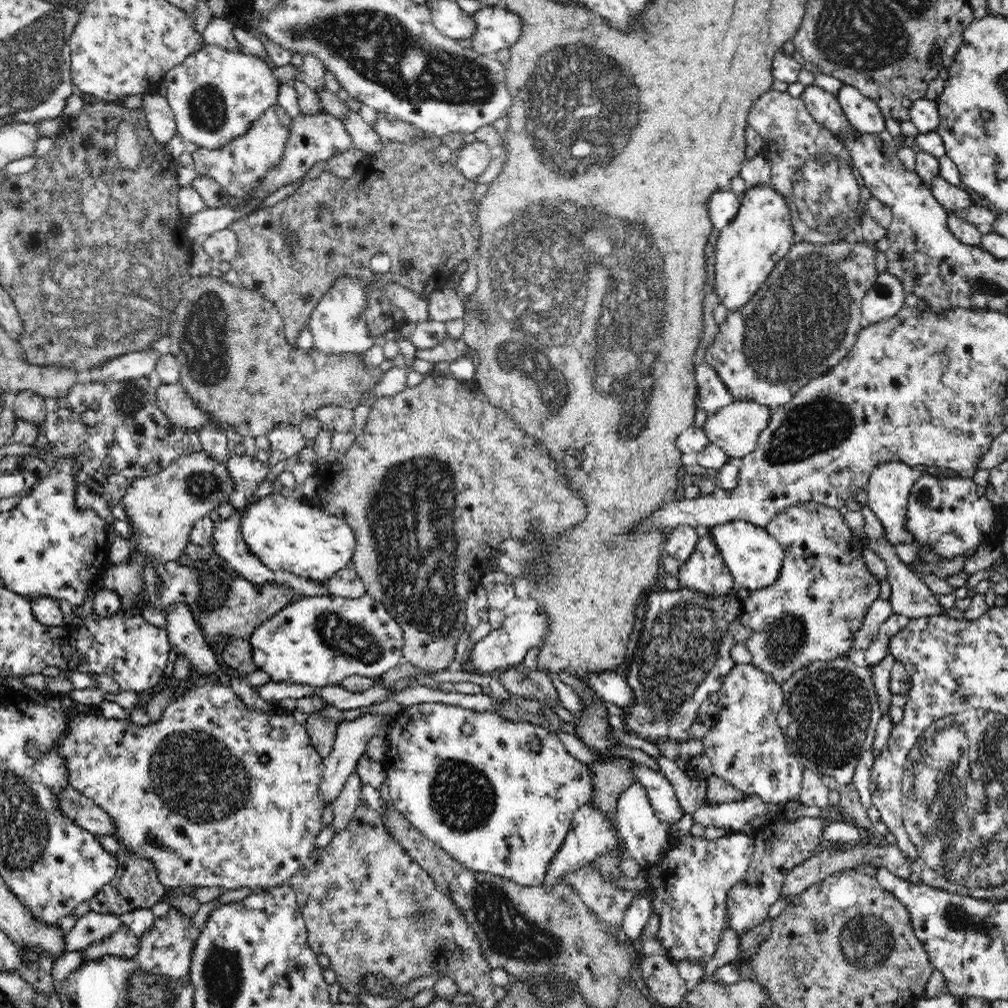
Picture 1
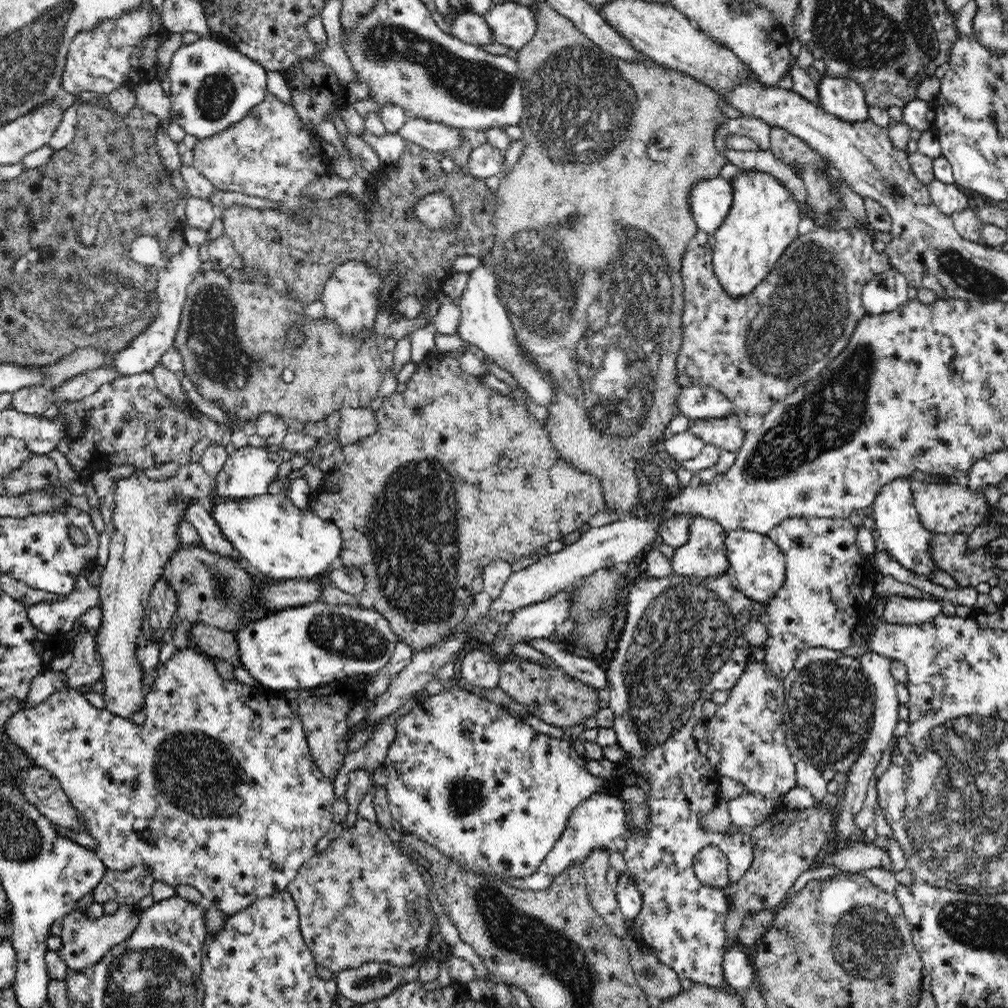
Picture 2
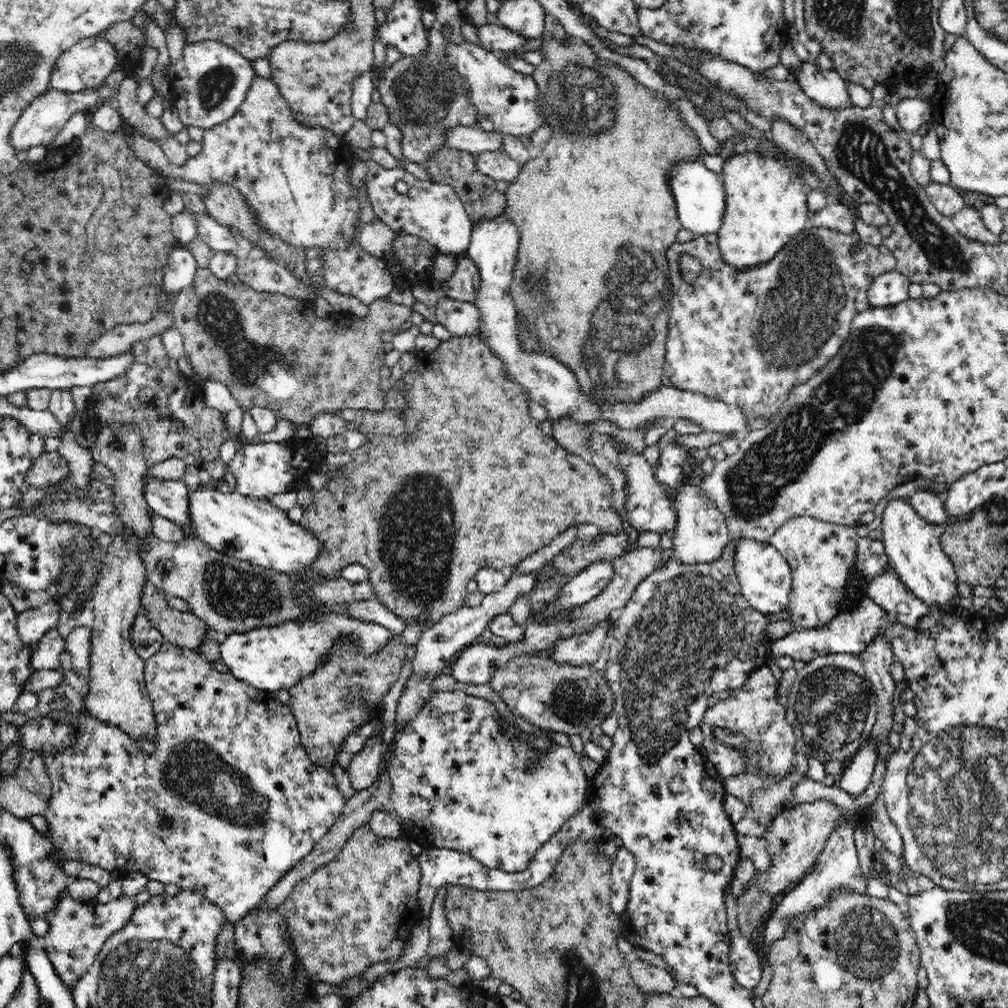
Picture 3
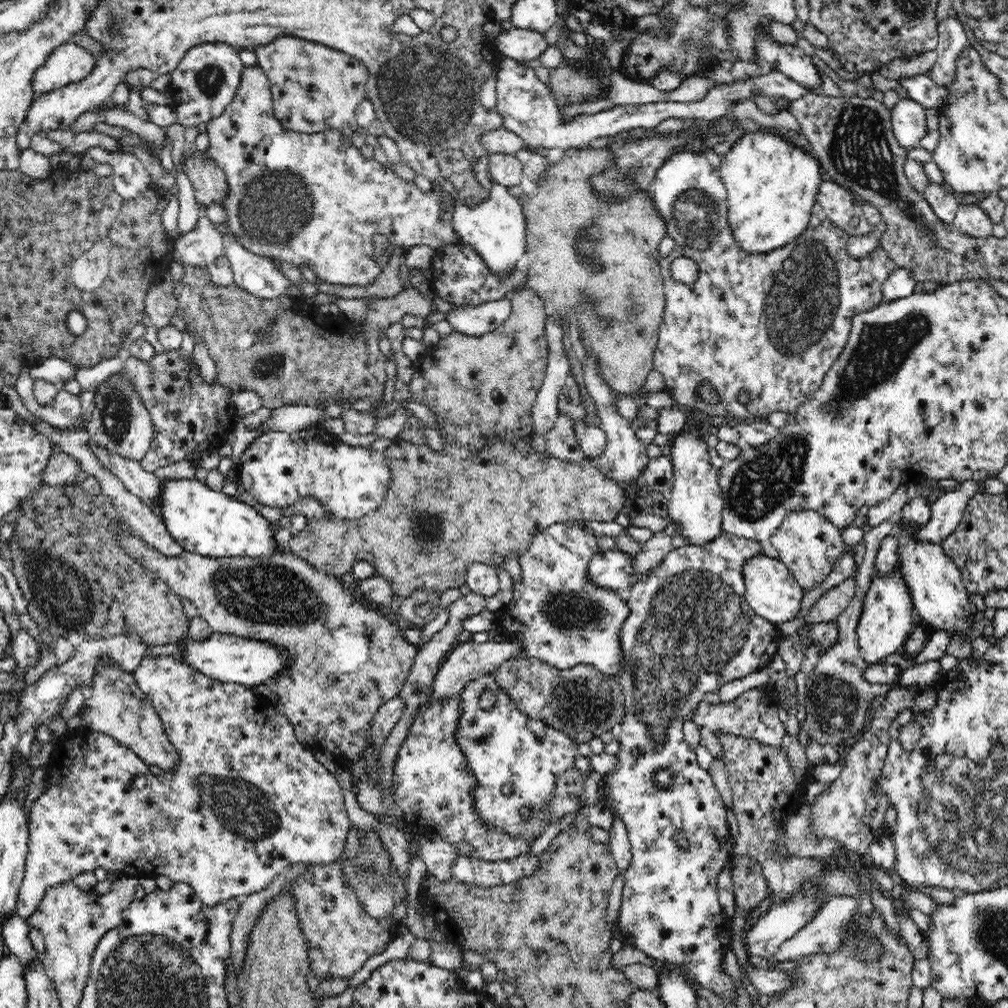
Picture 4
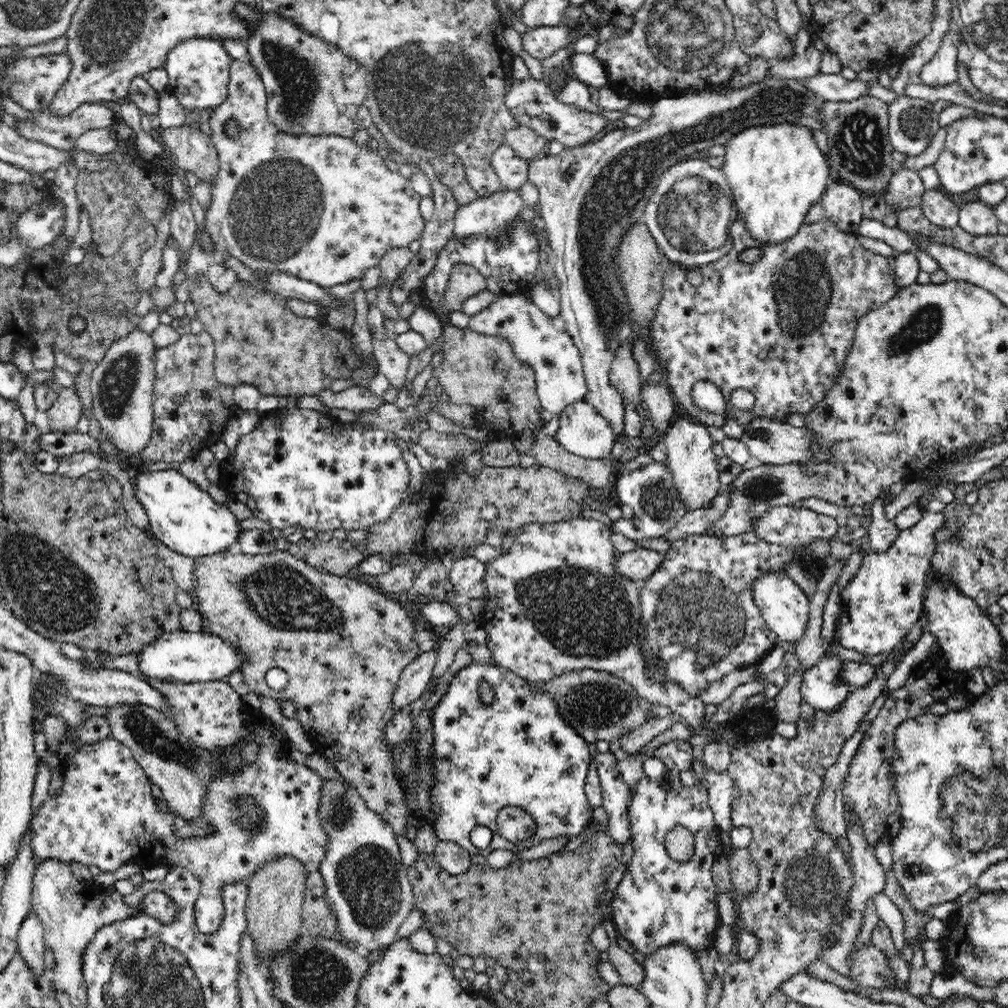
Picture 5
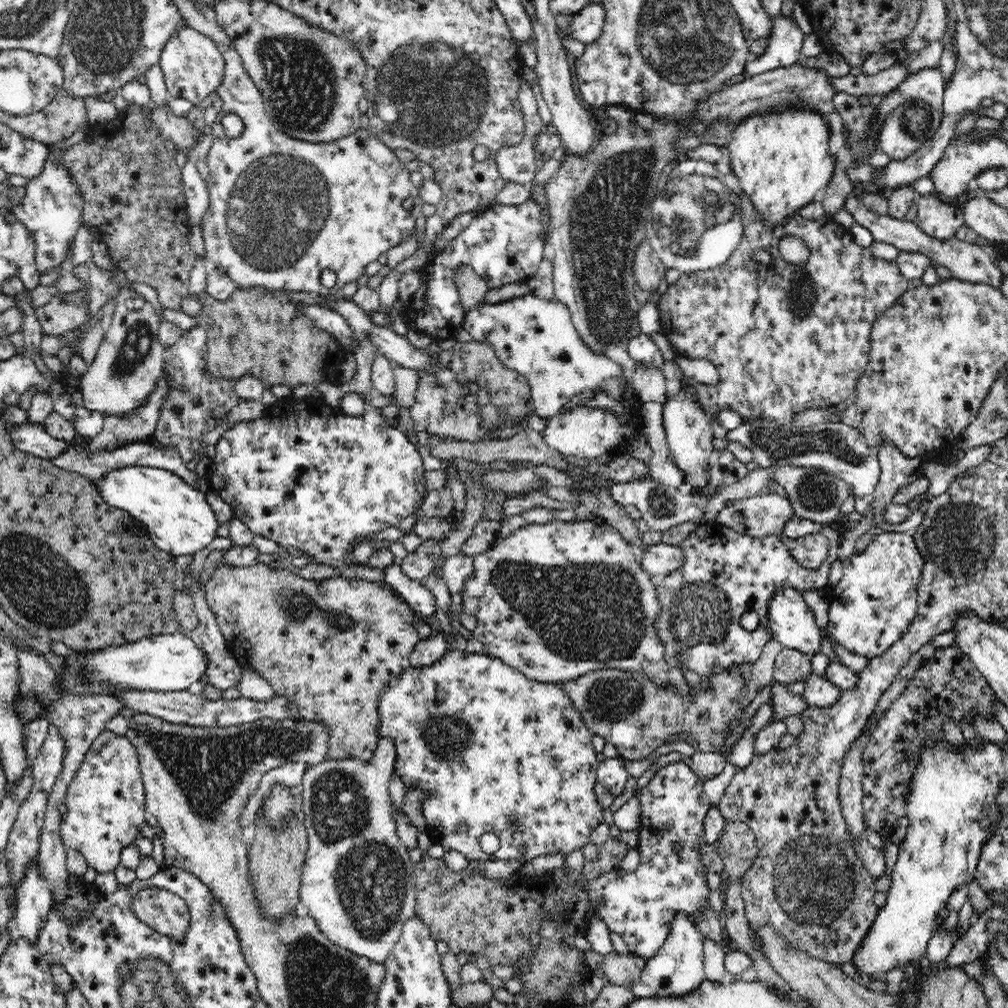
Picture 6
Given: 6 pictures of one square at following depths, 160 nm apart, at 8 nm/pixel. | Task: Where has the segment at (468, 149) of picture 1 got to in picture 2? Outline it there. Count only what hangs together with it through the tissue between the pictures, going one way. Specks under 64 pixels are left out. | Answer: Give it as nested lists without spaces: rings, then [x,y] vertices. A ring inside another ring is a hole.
[[[486,143],[474,145],[468,158],[470,173],[476,178],[490,178],[490,176],[505,175],[506,164],[504,154],[497,148]]]

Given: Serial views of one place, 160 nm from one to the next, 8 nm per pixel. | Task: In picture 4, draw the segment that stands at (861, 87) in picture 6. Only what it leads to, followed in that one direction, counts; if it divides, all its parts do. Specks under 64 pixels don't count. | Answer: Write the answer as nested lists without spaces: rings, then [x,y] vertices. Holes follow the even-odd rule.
[[[506,57],[500,61],[501,69],[497,76],[497,104],[496,114],[500,115],[502,126],[516,133],[527,144],[528,148],[545,152],[550,148],[563,148],[570,151],[573,148],[589,146],[604,136],[612,136],[630,130],[630,128],[652,128],[666,120],[666,118],[692,118],[702,121],[717,119],[729,114],[732,105],[740,99],[752,99],[756,93],[762,93],[774,99],[788,99],[794,101],[808,94],[809,90],[798,82],[787,78],[782,72],[773,70],[769,74],[732,83],[715,83],[708,94],[698,102],[653,102],[641,105],[616,105],[610,110],[604,110],[596,114],[576,115],[576,118],[568,119],[568,122],[560,121],[560,107],[556,105],[556,99],[535,74],[535,70],[520,64],[513,58]]]

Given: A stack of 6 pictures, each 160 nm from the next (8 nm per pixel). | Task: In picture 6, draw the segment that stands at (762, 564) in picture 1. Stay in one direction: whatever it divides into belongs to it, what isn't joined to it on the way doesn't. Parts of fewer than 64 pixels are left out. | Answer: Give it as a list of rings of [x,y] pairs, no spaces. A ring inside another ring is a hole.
[[[784,586],[768,602],[768,624],[772,638],[783,647],[804,654],[820,653],[820,627],[814,613],[798,590]]]

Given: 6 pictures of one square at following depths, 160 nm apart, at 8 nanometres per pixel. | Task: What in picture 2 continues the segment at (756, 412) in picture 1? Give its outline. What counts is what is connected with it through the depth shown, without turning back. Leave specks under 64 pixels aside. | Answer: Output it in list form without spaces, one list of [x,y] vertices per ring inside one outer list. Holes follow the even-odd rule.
[[[737,415],[722,420],[701,420],[690,426],[688,431],[704,438],[706,442],[719,445],[721,451],[734,453],[736,456],[746,438],[746,432],[740,428]]]

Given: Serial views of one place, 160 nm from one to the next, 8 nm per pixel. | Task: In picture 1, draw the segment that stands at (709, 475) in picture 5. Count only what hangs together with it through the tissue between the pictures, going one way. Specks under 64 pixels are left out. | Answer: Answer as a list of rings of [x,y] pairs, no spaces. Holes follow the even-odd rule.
[[[706,528],[699,530],[698,546],[679,566],[677,578],[683,588],[708,596],[724,597],[737,588]]]

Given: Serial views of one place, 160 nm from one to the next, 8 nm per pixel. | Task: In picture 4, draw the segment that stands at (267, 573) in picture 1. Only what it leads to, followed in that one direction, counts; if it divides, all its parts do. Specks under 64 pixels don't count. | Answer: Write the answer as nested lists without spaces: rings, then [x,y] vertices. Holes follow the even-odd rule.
[[[92,440],[90,449],[94,451],[104,469],[116,475],[128,491],[139,496],[147,505],[158,508],[163,482],[158,481],[154,473],[146,472],[138,461],[108,453],[108,450],[94,445]]]

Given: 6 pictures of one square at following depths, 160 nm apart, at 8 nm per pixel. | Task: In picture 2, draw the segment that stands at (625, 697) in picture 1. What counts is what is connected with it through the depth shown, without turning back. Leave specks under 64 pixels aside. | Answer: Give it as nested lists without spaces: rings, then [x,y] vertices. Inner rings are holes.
[[[534,639],[529,645],[544,656],[548,656],[550,662],[556,662],[558,668],[587,686],[592,686],[597,692],[604,695],[608,692],[610,687],[608,687],[606,671],[595,660],[579,657],[564,648],[561,641],[553,639]]]

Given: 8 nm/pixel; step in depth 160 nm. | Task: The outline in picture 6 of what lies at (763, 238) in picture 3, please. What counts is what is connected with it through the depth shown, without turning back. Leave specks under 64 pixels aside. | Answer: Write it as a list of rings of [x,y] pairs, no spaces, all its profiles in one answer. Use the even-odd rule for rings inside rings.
[[[782,109],[778,113],[754,113],[740,121],[731,132],[727,145],[731,153],[731,170],[736,175],[742,192],[752,201],[754,210],[768,228],[783,225],[800,208],[819,199],[834,174],[835,155],[828,147],[830,132],[826,119],[810,109]]]

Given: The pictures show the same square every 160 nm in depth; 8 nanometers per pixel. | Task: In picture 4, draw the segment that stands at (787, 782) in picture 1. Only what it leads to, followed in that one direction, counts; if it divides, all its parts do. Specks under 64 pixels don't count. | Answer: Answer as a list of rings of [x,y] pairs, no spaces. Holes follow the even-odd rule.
[[[764,686],[748,690],[727,703],[710,704],[704,700],[699,702],[692,720],[700,730],[700,743],[708,749],[708,752],[711,752],[714,758],[723,760],[723,746],[718,739],[720,732],[732,736],[753,738],[762,744],[772,746],[772,748],[784,748],[783,740],[787,736],[786,728],[782,726],[782,721],[778,718],[764,718],[766,712],[770,710],[770,704],[766,702],[768,698],[762,689]]]

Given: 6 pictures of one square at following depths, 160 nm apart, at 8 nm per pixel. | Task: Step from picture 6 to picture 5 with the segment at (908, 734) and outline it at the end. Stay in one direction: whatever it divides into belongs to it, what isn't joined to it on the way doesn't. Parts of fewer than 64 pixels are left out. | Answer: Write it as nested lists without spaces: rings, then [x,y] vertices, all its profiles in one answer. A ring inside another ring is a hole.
[[[929,657],[925,662],[913,672],[913,675],[904,683],[904,686],[894,690],[888,700],[882,704],[882,710],[878,712],[878,716],[874,718],[874,722],[870,724],[870,728],[866,730],[860,746],[857,747],[856,754],[852,758],[852,764],[848,768],[848,772],[844,776],[844,790],[841,791],[841,800],[844,801],[844,821],[847,828],[851,828],[852,823],[860,825],[864,831],[864,838],[868,841],[868,845],[874,846],[880,837],[887,832],[887,818],[892,812],[898,812],[898,800],[892,778],[892,756],[894,752],[894,734],[896,728],[904,722],[906,718],[916,718],[918,715],[930,713],[928,704],[932,702],[946,702],[944,696],[934,694],[934,690],[938,690],[938,684],[934,682],[934,678],[938,680],[959,680],[960,686],[964,687],[965,672],[950,669],[948,661],[944,657]]]

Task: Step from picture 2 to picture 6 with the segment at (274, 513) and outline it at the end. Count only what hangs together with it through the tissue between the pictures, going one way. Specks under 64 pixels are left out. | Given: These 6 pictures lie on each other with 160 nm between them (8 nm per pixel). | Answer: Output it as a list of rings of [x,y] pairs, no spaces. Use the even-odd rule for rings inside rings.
[[[147,466],[125,467],[106,472],[95,482],[96,487],[104,502],[135,517],[143,526],[147,538],[159,550],[174,557],[194,556],[214,540],[219,522],[204,492],[168,470]]]

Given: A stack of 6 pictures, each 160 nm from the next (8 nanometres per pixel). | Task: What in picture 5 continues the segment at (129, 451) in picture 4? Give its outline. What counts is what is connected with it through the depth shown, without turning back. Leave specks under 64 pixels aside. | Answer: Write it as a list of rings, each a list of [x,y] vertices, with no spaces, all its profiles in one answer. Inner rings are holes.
[[[134,322],[134,328],[125,337],[110,345],[91,374],[90,392],[94,418],[100,423],[103,435],[110,437],[116,451],[124,452],[128,456],[142,453],[152,438],[152,356],[156,350],[152,335],[142,331]]]

